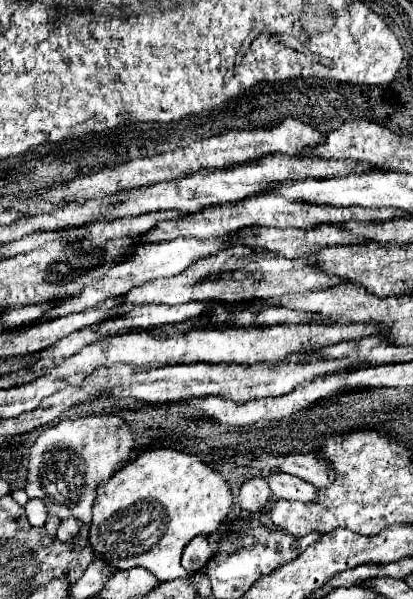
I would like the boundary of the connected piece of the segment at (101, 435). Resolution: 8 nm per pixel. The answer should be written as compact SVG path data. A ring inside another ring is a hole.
M89 413L79 419L63 419L55 427L45 429L31 447L25 493L31 499L41 499L49 515L57 515L59 519L75 517L83 521L83 529L79 531L81 539L77 539L75 551L81 551L87 545L91 509L95 505L99 483L105 483L127 461L127 451L131 453L133 449L133 429L113 413Z

